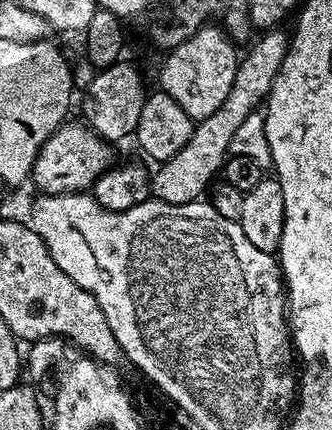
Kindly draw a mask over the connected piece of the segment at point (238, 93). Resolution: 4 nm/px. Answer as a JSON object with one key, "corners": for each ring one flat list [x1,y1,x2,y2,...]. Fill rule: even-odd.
{"corners":[[282,26,265,29,241,53,236,78,232,82,232,90,228,90,228,98,224,98,224,106,220,106,216,114,210,114,208,118,197,121,192,130,192,138,188,138,185,146,151,173,150,190,155,199,170,205,186,205,201,199,207,193,230,156,230,143,240,122,244,122,248,114,259,111,266,97,270,95,272,82,276,82,276,74,290,48,291,33,287,29,285,32,284,29]]}

